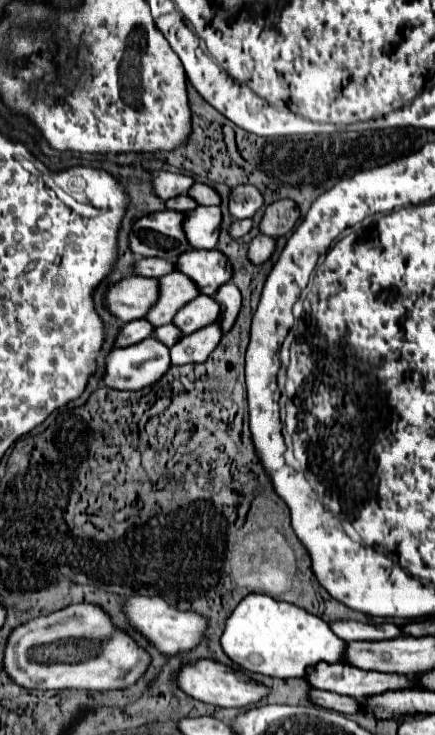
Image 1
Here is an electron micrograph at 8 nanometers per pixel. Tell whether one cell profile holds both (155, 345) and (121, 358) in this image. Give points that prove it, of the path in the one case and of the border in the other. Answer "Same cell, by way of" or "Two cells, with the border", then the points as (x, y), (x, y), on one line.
Same cell, by way of (138, 354)

